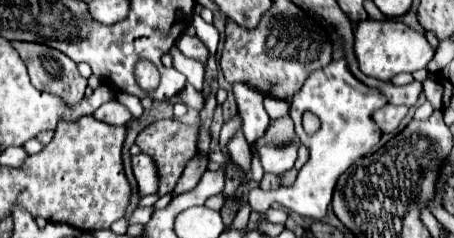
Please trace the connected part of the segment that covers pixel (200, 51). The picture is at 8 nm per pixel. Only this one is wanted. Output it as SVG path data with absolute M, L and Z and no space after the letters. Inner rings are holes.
M182 33L176 45L182 49L182 53L186 53L186 57L192 57L192 59L196 59L196 61L204 61L204 63L206 63L208 57L210 57L206 45L204 45L196 35L190 37L190 35Z

